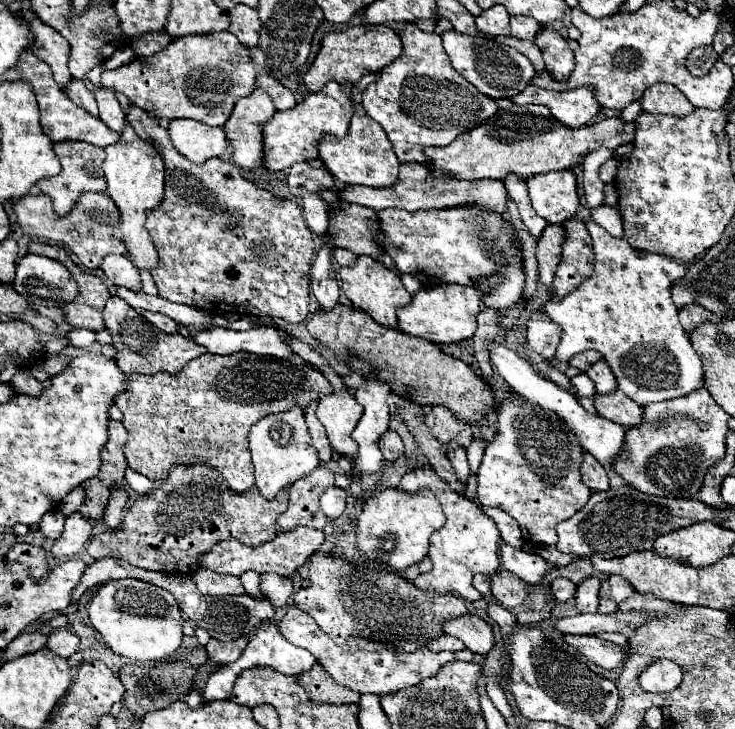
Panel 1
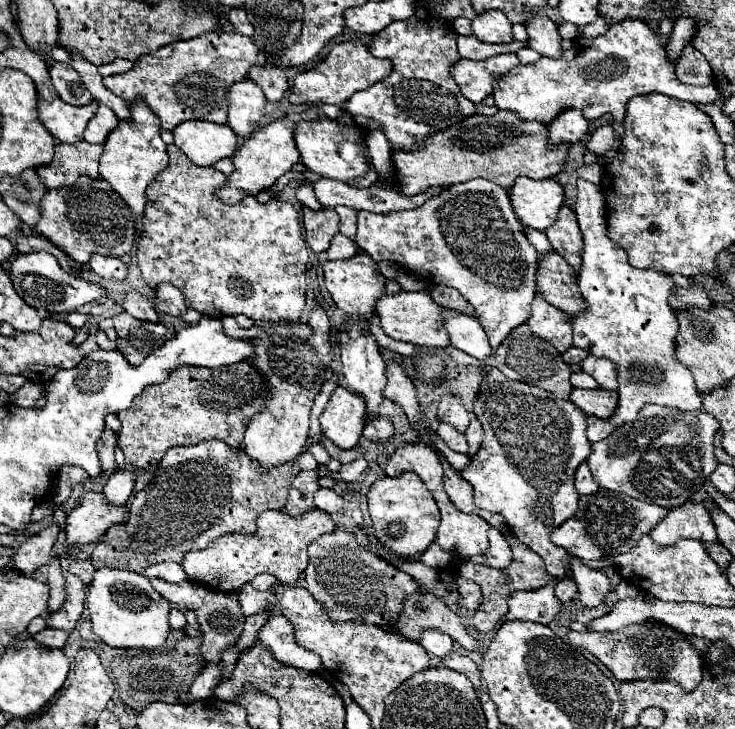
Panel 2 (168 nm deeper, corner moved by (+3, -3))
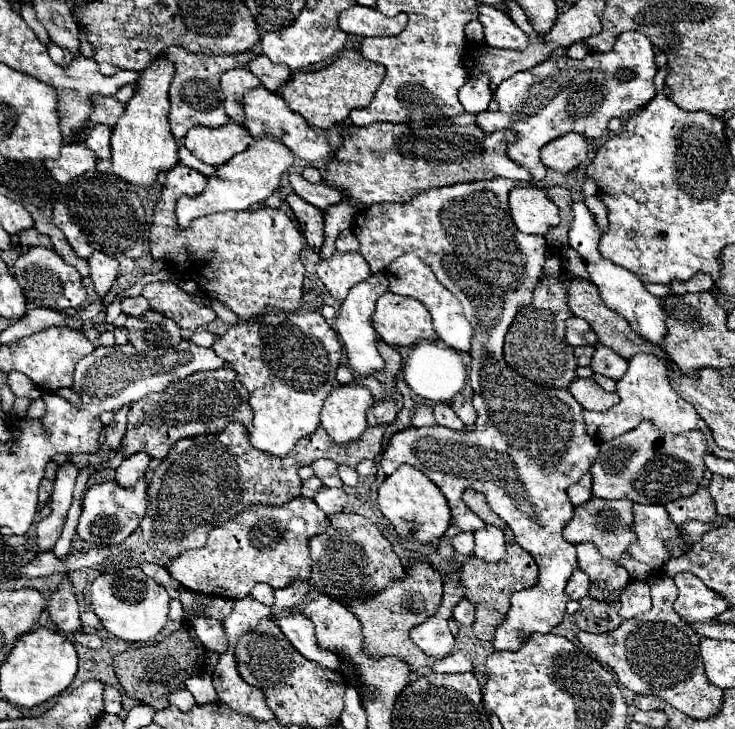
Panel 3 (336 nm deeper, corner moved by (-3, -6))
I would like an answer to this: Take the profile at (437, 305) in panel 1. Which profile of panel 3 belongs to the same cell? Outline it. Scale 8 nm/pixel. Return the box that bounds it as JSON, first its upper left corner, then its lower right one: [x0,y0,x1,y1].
[371,292,437,346]

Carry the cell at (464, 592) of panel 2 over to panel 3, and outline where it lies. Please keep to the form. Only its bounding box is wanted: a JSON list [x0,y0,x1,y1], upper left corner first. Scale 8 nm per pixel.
[453,598,475,624]

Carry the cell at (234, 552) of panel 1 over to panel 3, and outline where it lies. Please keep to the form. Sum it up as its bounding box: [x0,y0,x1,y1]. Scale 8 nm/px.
[165,496,327,600]

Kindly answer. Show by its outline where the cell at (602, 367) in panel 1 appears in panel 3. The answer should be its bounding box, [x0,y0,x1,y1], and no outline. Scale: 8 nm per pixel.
[591,344,627,380]

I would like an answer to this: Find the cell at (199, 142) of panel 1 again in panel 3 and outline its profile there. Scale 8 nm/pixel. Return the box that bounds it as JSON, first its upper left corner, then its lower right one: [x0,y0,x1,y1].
[183,122,253,166]

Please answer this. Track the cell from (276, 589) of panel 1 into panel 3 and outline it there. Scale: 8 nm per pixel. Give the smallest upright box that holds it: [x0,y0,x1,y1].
[251,584,275,606]

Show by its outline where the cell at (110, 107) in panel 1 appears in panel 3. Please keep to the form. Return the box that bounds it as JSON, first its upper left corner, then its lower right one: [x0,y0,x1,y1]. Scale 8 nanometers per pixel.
[85,124,111,160]

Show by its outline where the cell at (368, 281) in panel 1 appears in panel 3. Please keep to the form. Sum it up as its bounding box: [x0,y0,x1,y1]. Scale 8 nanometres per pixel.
[315,252,371,302]

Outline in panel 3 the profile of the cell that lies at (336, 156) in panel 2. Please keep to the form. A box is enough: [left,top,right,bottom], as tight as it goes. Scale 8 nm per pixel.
[243,84,331,164]

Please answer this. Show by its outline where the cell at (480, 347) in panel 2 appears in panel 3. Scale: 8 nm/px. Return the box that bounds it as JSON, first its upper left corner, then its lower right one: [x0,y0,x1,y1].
[385,254,473,352]

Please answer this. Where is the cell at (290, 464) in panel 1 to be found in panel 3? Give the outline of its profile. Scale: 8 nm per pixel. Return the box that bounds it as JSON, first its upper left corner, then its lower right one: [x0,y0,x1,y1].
[211,312,343,456]

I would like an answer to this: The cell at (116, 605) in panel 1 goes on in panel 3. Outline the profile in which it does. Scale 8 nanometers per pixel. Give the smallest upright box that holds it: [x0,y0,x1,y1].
[91,568,169,642]

